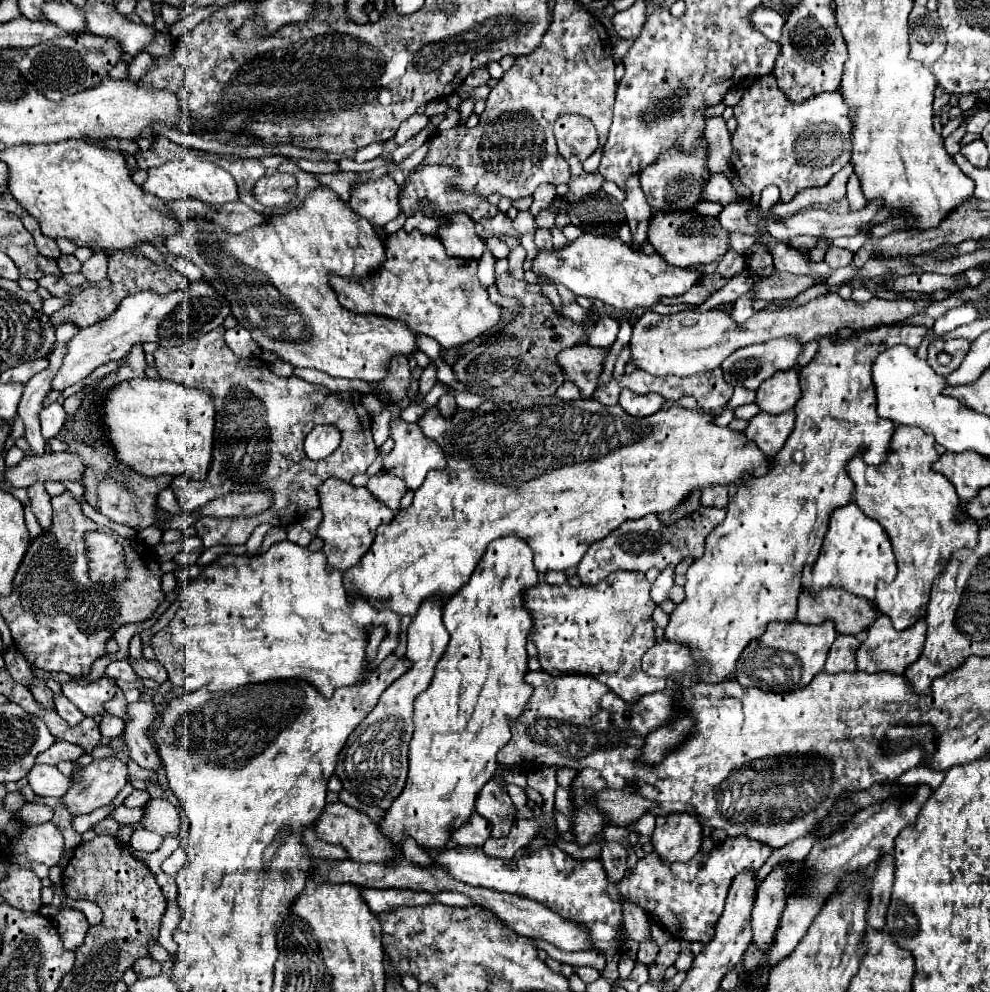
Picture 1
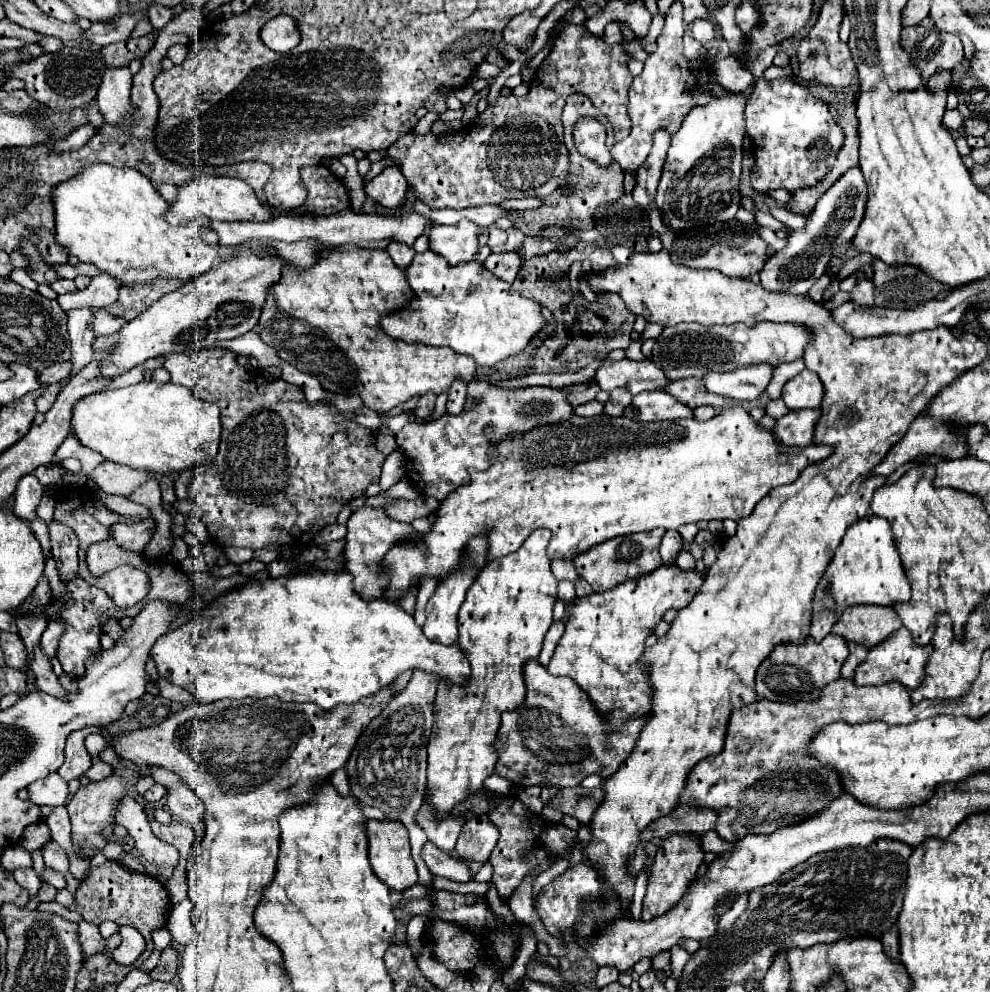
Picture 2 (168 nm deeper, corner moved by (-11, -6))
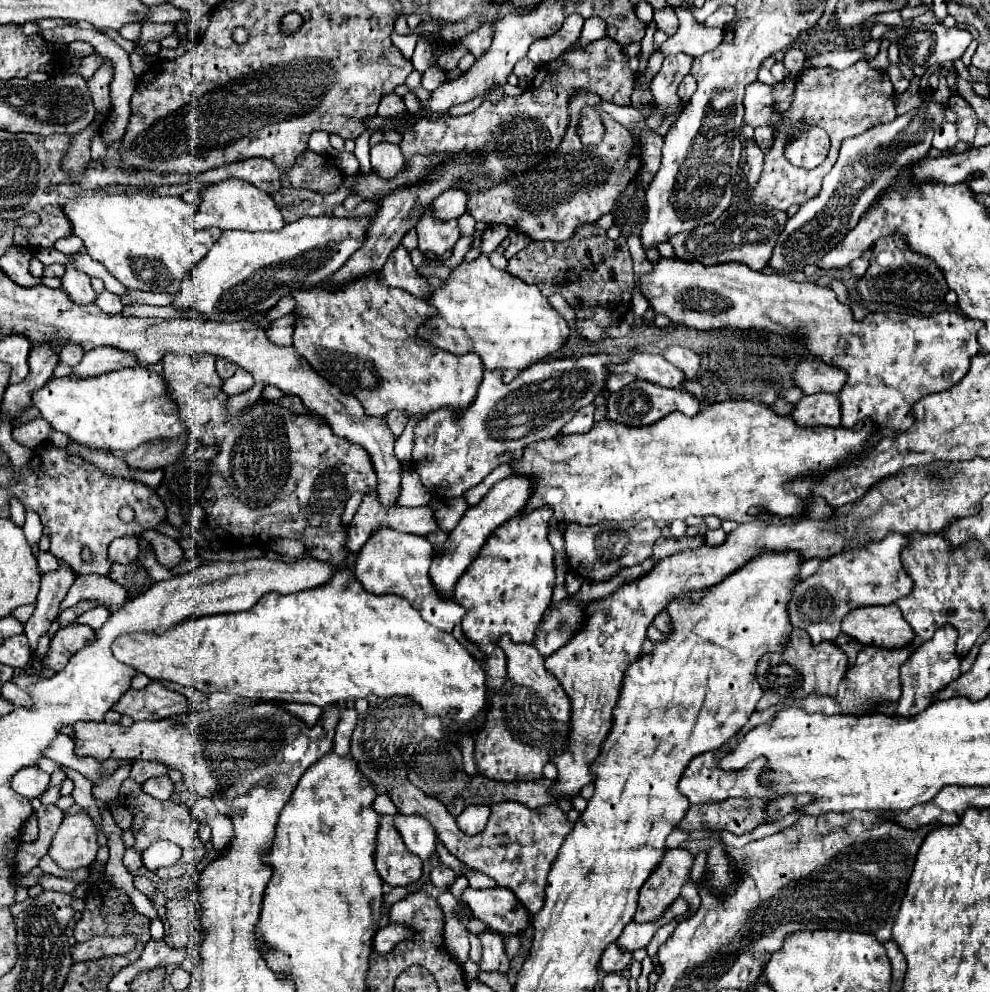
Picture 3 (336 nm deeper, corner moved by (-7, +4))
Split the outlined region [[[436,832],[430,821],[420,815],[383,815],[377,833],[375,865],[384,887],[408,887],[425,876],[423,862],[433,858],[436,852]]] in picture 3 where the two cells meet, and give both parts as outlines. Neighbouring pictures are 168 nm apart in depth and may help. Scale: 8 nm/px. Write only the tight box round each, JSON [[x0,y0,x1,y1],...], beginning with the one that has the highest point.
[[393,813,437,862],[375,816,425,887]]

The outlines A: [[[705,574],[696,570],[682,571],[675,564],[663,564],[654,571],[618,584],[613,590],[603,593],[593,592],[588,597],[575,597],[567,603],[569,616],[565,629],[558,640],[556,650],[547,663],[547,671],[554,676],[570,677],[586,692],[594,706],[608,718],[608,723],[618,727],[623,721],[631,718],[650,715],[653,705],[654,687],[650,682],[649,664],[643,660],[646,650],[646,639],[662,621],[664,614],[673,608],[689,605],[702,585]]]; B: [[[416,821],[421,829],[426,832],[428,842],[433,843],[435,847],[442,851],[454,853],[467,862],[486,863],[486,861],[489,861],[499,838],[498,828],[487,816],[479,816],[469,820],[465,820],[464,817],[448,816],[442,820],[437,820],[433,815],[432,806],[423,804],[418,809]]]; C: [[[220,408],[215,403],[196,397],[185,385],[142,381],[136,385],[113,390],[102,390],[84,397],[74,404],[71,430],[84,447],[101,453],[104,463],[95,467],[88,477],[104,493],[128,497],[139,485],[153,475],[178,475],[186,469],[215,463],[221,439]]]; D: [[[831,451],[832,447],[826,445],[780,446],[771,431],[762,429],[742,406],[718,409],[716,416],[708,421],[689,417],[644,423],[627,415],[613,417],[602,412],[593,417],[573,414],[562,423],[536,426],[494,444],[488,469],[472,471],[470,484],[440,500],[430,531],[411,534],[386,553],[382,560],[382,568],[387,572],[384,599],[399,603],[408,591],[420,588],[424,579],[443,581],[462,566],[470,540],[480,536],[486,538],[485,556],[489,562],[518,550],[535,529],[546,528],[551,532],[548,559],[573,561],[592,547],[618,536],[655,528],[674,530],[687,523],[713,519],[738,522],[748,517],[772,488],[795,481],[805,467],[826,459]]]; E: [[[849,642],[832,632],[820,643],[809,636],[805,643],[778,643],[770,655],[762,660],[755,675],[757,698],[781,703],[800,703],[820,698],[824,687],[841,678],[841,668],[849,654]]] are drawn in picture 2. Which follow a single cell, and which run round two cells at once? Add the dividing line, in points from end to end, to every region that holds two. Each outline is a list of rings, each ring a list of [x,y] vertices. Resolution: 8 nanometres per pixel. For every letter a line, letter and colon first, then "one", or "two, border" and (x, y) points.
A: one
B: two, border (465, 820), (456, 839), (454, 852)
C: two, border (104, 460), (107, 459), (126, 464), (134, 469), (140, 469), (152, 474)
D: one
E: one

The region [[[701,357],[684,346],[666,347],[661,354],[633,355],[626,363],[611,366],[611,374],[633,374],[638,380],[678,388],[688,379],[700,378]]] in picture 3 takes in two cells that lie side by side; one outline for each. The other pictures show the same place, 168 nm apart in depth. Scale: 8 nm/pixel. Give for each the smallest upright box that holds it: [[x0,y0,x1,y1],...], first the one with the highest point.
[[661,346,701,380],[611,353,686,388]]

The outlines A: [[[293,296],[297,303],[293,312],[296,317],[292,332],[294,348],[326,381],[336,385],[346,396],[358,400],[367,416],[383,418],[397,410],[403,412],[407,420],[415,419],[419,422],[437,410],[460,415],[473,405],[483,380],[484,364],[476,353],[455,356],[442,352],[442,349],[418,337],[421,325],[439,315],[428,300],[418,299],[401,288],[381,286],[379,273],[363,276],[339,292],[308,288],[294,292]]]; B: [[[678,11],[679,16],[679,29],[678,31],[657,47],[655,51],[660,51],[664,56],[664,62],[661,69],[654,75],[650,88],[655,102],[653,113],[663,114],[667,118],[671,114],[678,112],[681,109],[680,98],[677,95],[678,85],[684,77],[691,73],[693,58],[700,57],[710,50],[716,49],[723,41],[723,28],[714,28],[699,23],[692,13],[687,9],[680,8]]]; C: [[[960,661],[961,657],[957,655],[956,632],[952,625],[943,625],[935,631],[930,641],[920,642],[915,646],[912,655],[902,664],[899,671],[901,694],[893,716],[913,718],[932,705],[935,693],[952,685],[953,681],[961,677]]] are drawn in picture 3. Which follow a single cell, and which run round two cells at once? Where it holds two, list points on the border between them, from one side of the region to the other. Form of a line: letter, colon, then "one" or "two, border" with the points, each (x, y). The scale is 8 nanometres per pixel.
A: one
B: two, border (664, 58), (679, 52), (684, 52), (692, 58)
C: one

